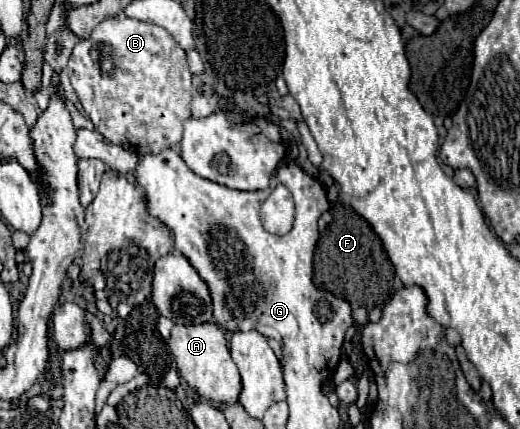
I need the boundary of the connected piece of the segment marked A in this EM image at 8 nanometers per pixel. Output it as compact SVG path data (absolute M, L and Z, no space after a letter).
M208 322L202 326L174 326L172 336L168 340L168 348L178 364L178 374L188 382L188 386L208 402L224 402L224 404L236 404L242 382L238 374L238 366L230 358L230 350L226 344L224 332Z

